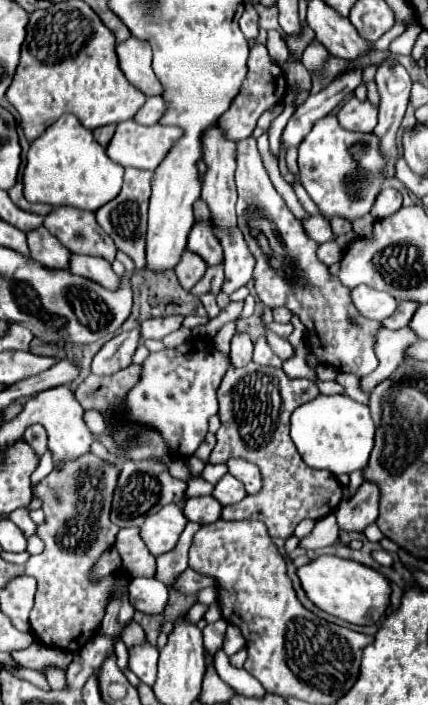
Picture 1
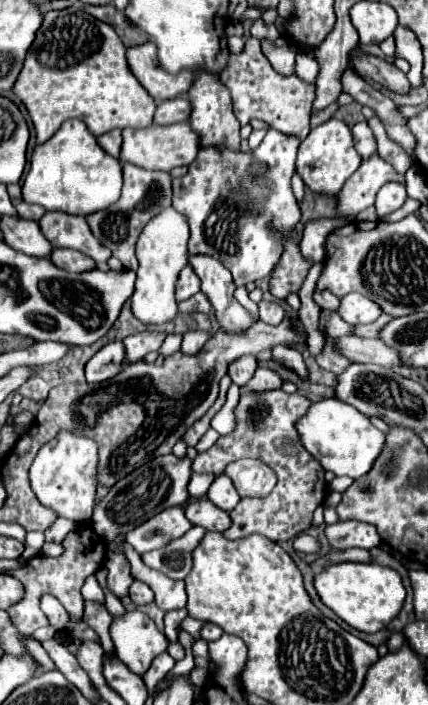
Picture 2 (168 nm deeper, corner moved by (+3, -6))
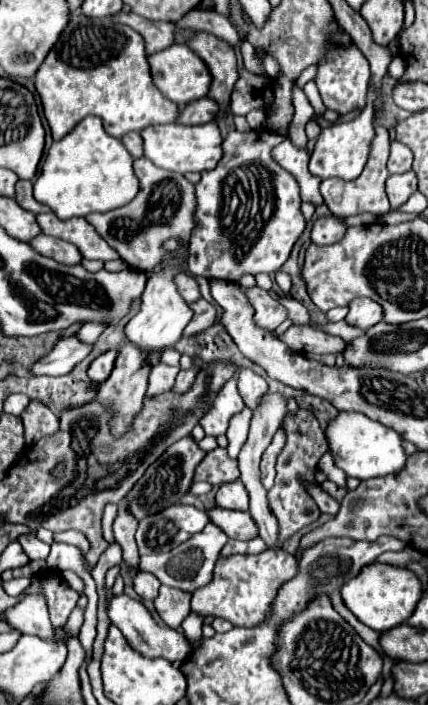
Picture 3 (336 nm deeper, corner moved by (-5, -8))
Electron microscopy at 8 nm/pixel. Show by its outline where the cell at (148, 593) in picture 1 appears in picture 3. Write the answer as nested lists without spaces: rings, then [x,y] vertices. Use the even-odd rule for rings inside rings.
[[[138,572],[134,578],[134,590],[140,598],[144,600],[154,600],[158,596],[158,588],[160,588],[160,580],[150,574],[150,572]]]

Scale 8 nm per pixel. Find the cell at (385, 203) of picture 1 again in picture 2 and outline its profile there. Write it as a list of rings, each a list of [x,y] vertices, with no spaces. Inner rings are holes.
[[[388,182],[380,188],[378,196],[376,196],[376,212],[378,216],[386,216],[394,210],[398,210],[406,200],[406,188],[402,182]]]

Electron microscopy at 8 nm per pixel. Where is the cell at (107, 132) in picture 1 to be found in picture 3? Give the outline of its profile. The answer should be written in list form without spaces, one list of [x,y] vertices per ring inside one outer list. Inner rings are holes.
[[[130,132],[122,138],[122,144],[126,146],[126,150],[134,156],[134,158],[140,158],[142,156],[142,138],[138,132]]]

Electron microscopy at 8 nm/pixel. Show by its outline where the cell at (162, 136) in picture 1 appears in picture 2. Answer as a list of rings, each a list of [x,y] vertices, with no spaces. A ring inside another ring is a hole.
[[[188,122],[170,124],[170,126],[146,126],[146,128],[126,128],[122,132],[122,158],[120,162],[130,162],[146,170],[164,170],[170,172],[176,166],[188,166],[194,162],[198,150],[200,150],[200,136],[190,128]]]

